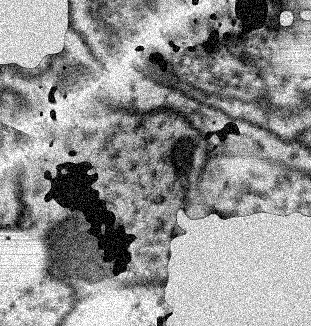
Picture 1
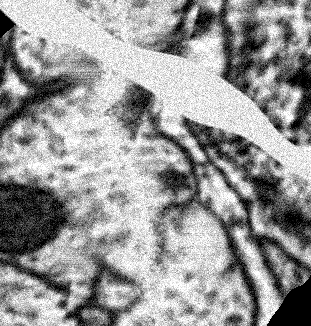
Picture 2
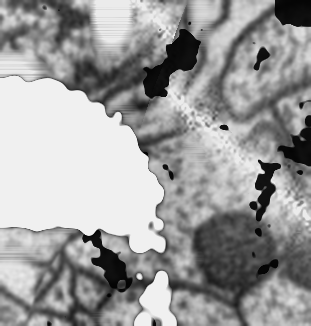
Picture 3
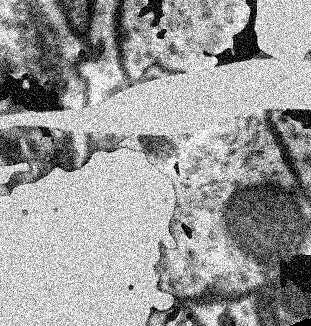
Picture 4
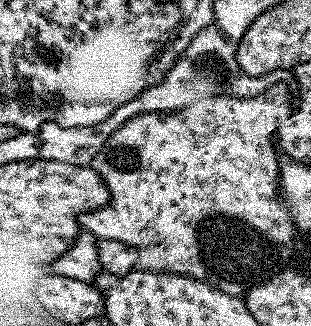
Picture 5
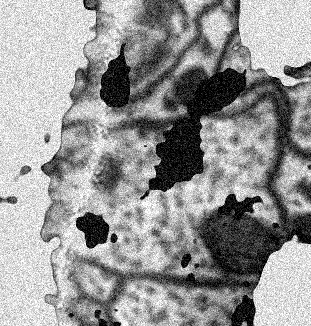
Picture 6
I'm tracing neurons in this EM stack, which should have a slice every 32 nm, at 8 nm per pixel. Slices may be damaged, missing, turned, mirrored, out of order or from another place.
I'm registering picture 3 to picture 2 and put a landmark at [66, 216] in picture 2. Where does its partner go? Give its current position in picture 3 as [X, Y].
[202, 227]

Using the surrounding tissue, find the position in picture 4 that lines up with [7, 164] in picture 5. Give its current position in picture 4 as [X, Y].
[117, 15]

